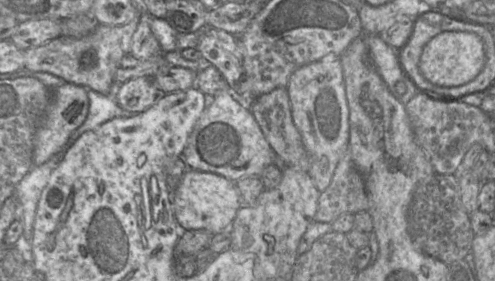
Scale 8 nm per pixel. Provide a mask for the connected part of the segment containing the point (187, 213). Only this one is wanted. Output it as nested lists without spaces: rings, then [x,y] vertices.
[[[188,168],[179,186],[172,192],[172,210],[177,223],[184,230],[205,229],[213,235],[228,229],[243,205],[235,182],[215,173]]]

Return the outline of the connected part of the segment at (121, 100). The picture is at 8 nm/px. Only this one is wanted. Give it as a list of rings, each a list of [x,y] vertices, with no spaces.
[[[141,76],[122,83],[117,102],[124,110],[139,113],[152,106],[162,95],[153,78]]]

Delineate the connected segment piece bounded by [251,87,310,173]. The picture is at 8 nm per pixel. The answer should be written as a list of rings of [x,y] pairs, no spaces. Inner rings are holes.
[[[276,88],[267,94],[256,97],[253,100],[251,112],[283,167],[289,166],[308,173],[310,167],[309,157],[302,137],[292,119],[287,88]]]

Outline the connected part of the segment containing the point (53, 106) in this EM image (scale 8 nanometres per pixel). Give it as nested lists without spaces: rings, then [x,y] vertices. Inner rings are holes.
[[[64,83],[51,90],[51,103],[35,136],[33,166],[42,165],[55,154],[60,153],[67,145],[72,133],[83,124],[88,114],[89,98],[87,89],[83,86]]]

